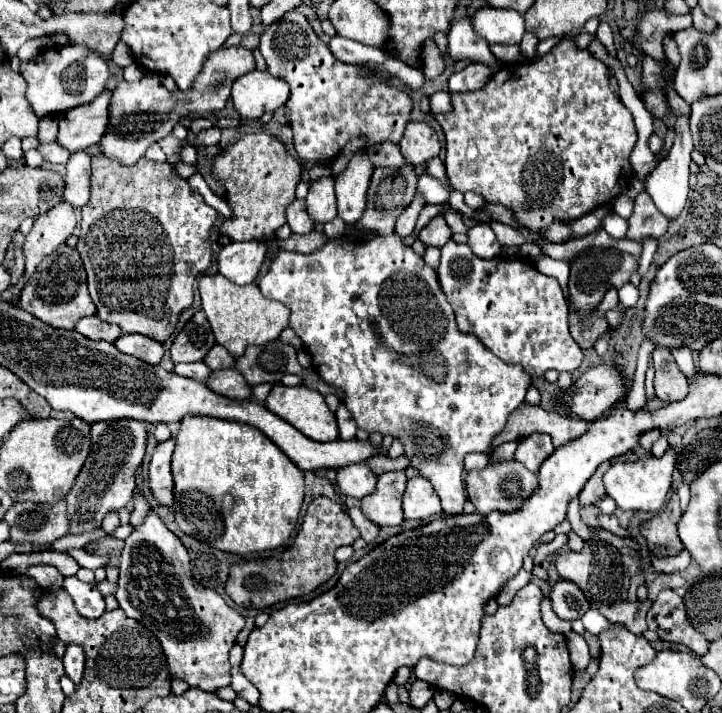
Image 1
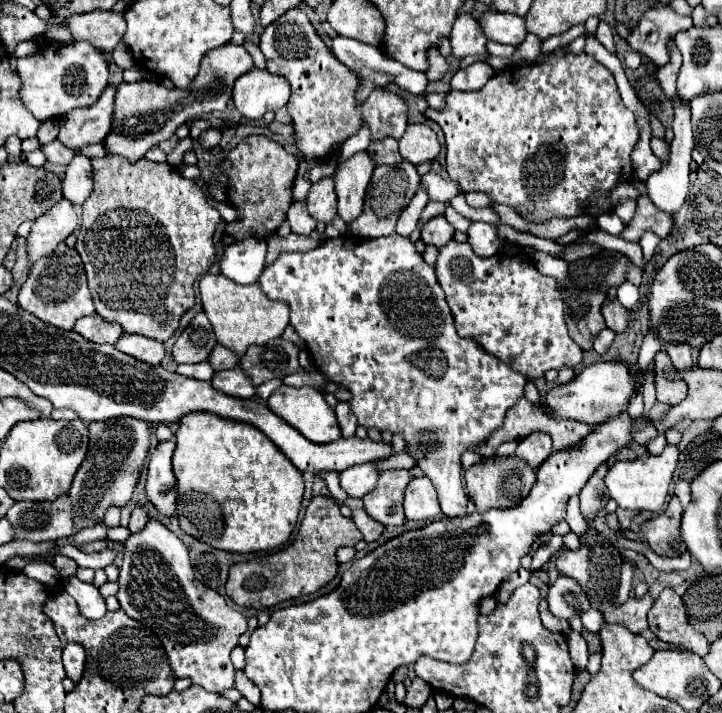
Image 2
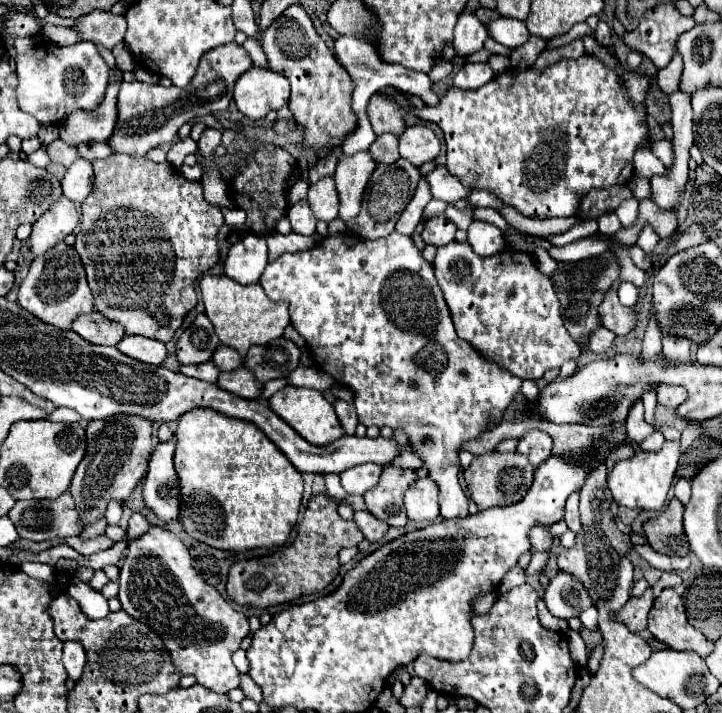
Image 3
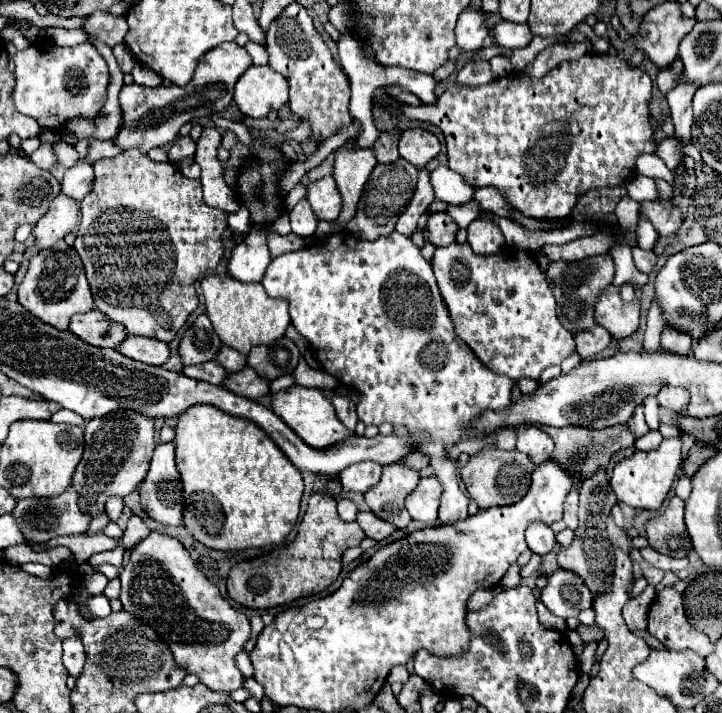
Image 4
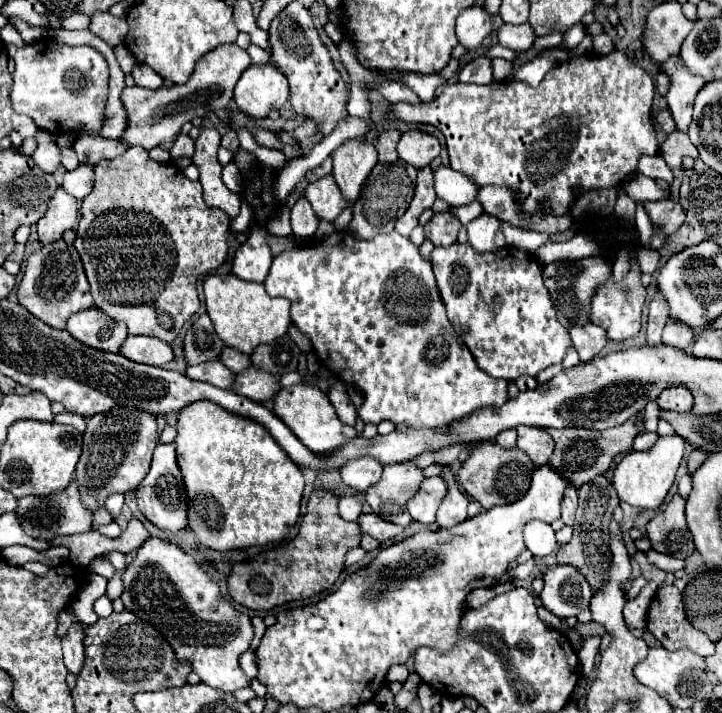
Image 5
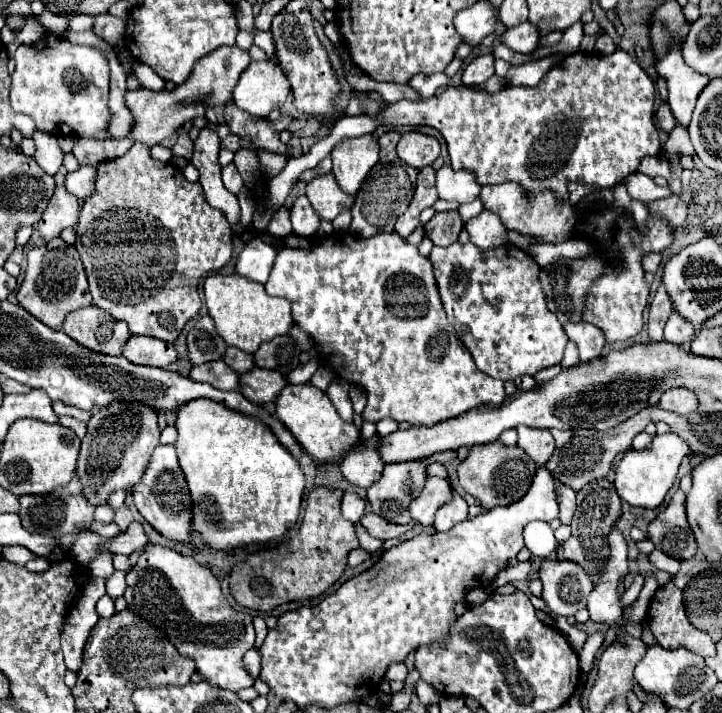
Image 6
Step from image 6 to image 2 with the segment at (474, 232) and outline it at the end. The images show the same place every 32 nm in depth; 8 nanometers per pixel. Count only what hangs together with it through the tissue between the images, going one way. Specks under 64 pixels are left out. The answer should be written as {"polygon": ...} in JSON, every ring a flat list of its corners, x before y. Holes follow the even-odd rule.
{"polygon":[[472,222,468,228,468,244,482,258,492,258,502,250,502,242,498,240,494,226,486,222]]}

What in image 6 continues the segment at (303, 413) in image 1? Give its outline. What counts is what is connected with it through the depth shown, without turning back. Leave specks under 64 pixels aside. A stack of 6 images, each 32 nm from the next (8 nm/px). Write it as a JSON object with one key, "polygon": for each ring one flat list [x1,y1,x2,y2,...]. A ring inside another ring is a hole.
{"polygon":[[312,384,286,386,276,398,276,416,294,434,294,438,306,448,306,452,310,452,310,456,318,462,338,460,344,454,344,450,348,450,356,440,360,440,360,432,356,430,356,426,340,420,328,396]]}

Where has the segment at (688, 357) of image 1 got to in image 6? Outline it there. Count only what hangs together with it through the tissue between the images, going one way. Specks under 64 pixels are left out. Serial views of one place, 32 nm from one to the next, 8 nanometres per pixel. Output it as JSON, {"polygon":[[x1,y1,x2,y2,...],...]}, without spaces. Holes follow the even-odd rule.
{"polygon":[[676,312,668,318,666,322,666,328,664,328,664,340,670,342,670,344,676,344,676,346,688,346,692,336,694,336,694,328,692,324,688,324,684,318,676,316]]}

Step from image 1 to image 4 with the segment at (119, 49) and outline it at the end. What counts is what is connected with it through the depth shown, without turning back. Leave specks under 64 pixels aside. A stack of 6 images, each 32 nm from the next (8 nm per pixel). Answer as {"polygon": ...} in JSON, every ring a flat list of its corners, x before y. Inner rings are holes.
{"polygon":[[122,42,122,44,114,46,114,48,112,48,112,52,114,52,116,60,118,60,118,66,120,66,120,70,122,70,122,72,132,72,132,68,134,68,136,60,134,60,132,52,126,48,126,44]]}

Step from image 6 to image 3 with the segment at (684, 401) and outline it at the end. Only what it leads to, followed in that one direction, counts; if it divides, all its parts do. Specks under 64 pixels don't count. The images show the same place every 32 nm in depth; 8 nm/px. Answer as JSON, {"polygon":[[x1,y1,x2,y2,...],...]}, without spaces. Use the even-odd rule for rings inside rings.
{"polygon":[[658,384,658,402,668,406,668,408,678,408,686,400,686,388,684,386,674,386,674,384]]}

